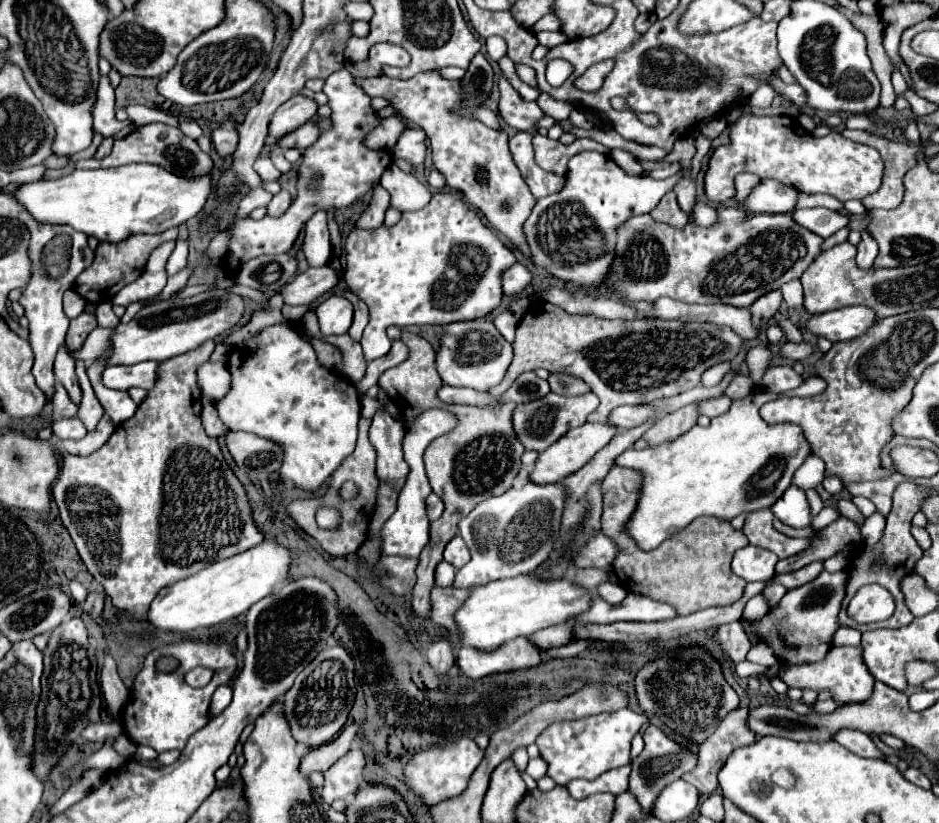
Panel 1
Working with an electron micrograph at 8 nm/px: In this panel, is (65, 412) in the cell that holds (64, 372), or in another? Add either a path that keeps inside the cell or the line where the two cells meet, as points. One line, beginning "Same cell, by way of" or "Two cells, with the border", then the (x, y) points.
Two cells, with the border (55, 382), (61, 383), (65, 387), (65, 390), (67, 390), (67, 394), (69, 394), (69, 398), (73, 401), (73, 404), (78, 405)

